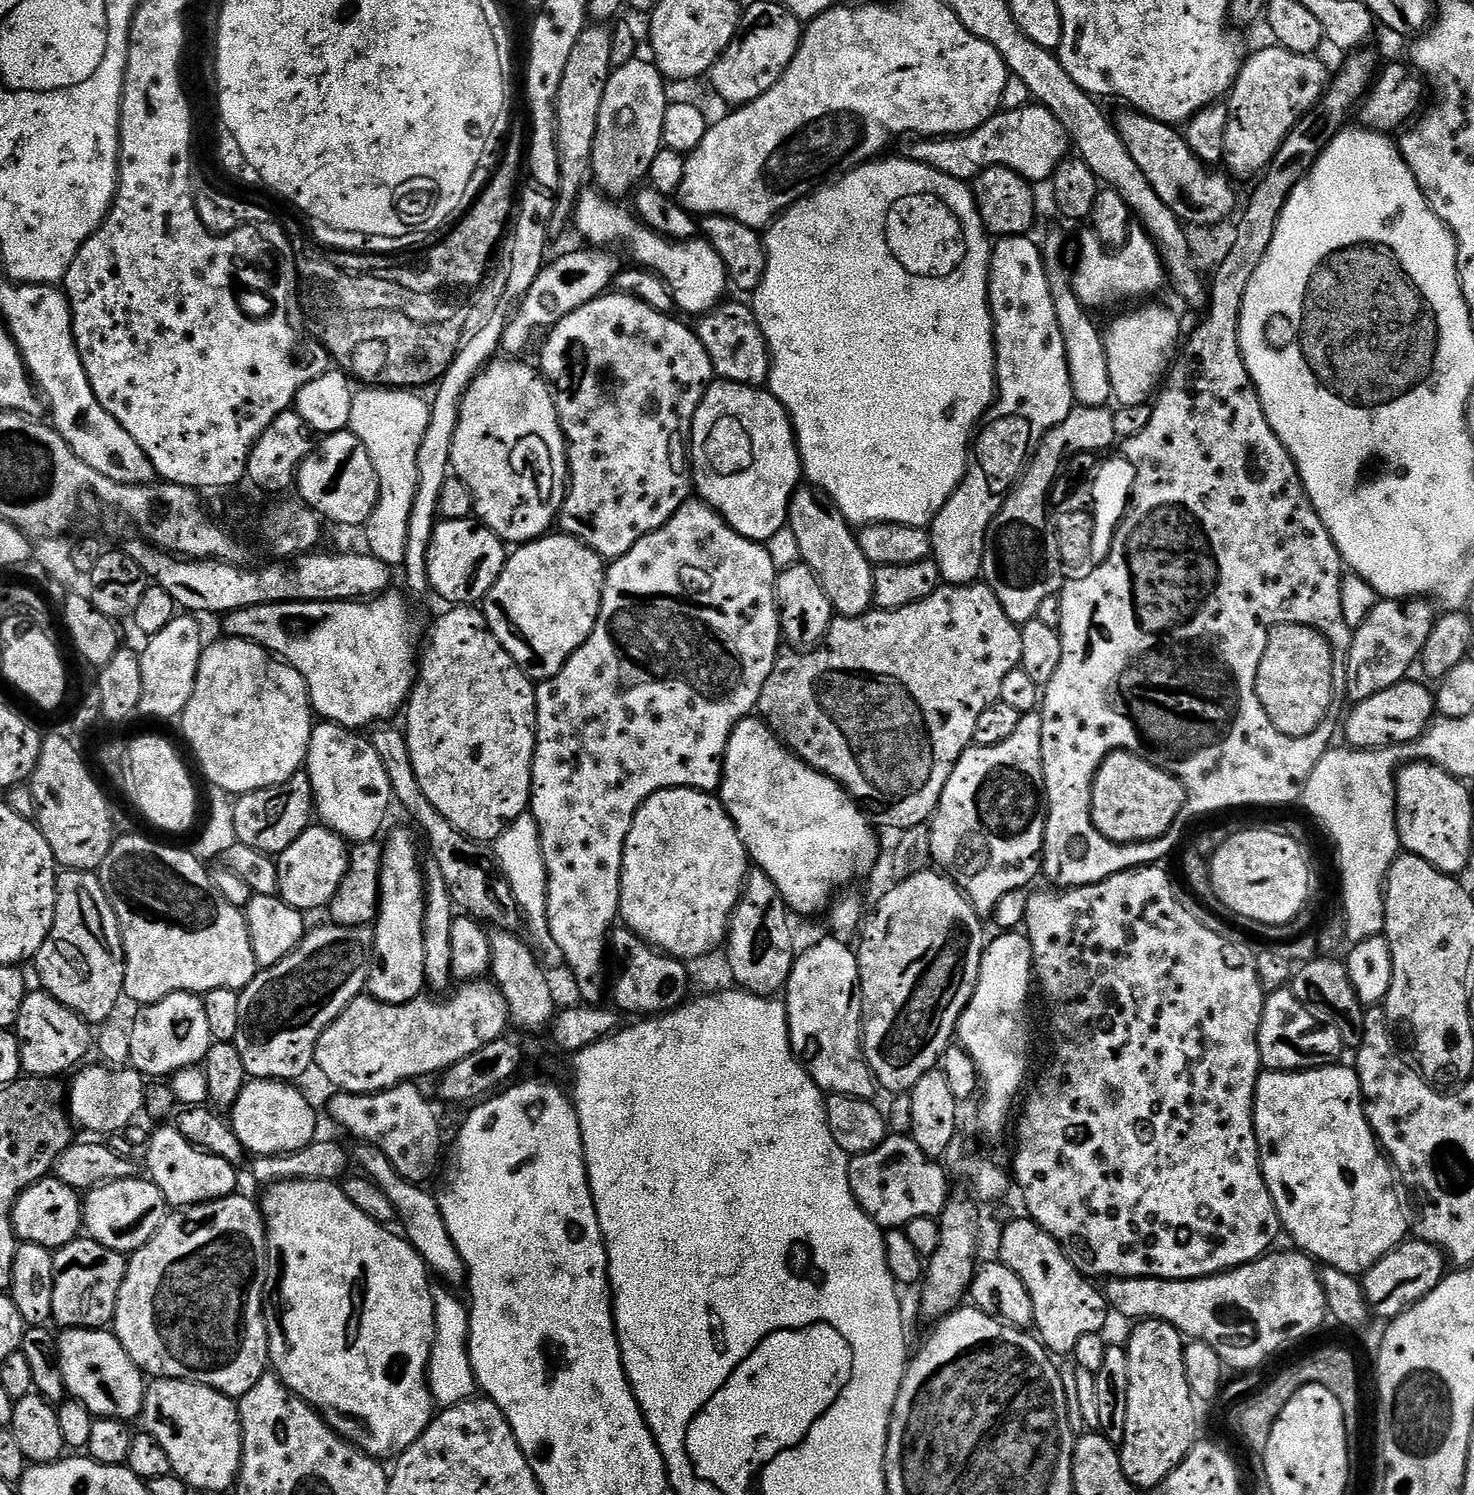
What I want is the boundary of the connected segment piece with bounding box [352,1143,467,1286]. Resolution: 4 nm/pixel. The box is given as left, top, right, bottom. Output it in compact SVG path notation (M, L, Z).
M361 1143L360 1145L357 1145L356 1148L356 1152L353 1151L352 1154L355 1163L357 1160L362 1168L360 1170L367 1176L367 1179L373 1180L375 1184L379 1186L379 1189L386 1194L391 1202L391 1205L395 1208L397 1221L399 1224L402 1224L403 1229L401 1229L401 1231L403 1232L405 1239L412 1246L412 1248L415 1249L416 1253L423 1258L424 1264L427 1265L433 1273L438 1272L446 1280L444 1282L447 1285L463 1285L467 1279L467 1268L462 1262L461 1255L458 1254L457 1247L454 1246L453 1239L450 1238L449 1231L446 1230L445 1220L441 1216L441 1210L439 1206L437 1206L435 1195L430 1192L427 1193L426 1191L428 1190L425 1187L412 1184L408 1180L402 1178L402 1176L394 1170L394 1166L386 1154L384 1154L382 1150L378 1150L377 1147Z

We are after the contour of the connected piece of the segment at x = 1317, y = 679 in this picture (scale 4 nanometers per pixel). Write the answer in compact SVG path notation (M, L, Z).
M1284 626L1266 634L1266 648L1262 648L1260 660L1256 660L1254 695L1282 732L1316 734L1324 727L1339 697L1334 658L1334 648L1328 648L1324 640L1318 640L1314 630Z

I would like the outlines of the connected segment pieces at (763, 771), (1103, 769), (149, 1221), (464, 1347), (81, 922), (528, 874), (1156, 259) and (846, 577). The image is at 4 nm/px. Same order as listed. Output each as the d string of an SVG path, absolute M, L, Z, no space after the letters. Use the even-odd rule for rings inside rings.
M759 715L739 720L730 734L722 761L718 799L738 830L749 861L778 886L785 908L795 915L796 912L800 916L814 915L824 903L827 905L833 899L835 888L850 883L855 876L868 874L881 855L876 845L877 833L865 809L837 780L823 776L796 753L788 751Z
M1114 751L1103 760L1092 780L1091 820L1100 834L1116 844L1156 840L1173 829L1172 824L1177 816L1179 818L1183 813L1186 800L1187 792L1184 784L1171 772L1165 771L1163 767L1152 764L1132 752Z
M147 1178L110 1180L101 1184L83 1197L82 1207L83 1231L102 1246L125 1254L137 1252L142 1246L146 1246L146 1242L150 1242L170 1211L164 1202L162 1190L158 1190L158 1186L154 1186Z
M433 1287L432 1302L436 1311L436 1337L432 1343L432 1353L428 1358L428 1389L432 1392L433 1401L440 1406L451 1406L461 1404L464 1400L473 1399L477 1395L478 1385L476 1376L472 1373L472 1363L468 1358L468 1314L469 1309L465 1301L459 1300L456 1296L451 1296L447 1287Z
M64 870L57 875L54 922L46 942L34 958L35 964L36 972L44 983L41 984L43 991L62 1002L62 1006L74 1010L92 1026L100 1026L113 1019L112 1011L124 996L124 939L120 937L120 923L95 871Z
M525 814L509 824L494 842L494 855L496 861L500 863L500 869L503 870L504 876L510 882L510 890L514 894L516 905L520 907L523 916L523 927L525 929L528 927L527 935L534 945L535 951L545 961L547 961L546 959L550 960L548 962L562 961L562 950L558 950L558 942L554 942L548 925L548 911L546 910L548 879L542 858L540 831L535 818L531 814Z
M1136 226L1128 233L1128 241L1121 248L1109 250L1097 238L1095 232L1088 230L1080 240L1080 257L1072 272L1072 289L1081 304L1089 310L1112 308L1127 300L1147 301L1160 287L1165 287L1166 273L1160 261L1160 251L1143 228Z
M811 486L796 489L788 507L786 527L798 538L800 560L816 576L836 616L860 616L873 607L874 566L866 562L853 525L817 489Z

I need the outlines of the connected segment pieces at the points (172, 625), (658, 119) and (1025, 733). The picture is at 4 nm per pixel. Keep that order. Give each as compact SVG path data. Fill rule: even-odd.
M177 614L174 619L158 634L147 637L148 645L140 652L142 662L142 702L140 703L139 715L157 716L160 720L168 720L171 716L179 717L185 706L190 702L190 694L194 694L196 675L200 665L200 656L203 654L205 645L200 644L200 624L195 615Z
M637 58L612 70L598 110L590 176L595 187L612 198L631 193L647 177L650 162L654 162L664 143L662 118L666 118L670 97L664 89L666 80L660 75L660 69L645 60Z
M1024 714L1018 730L1006 742L989 748L973 746L961 754L930 821L931 863L957 884L978 915L991 917L1002 894L1027 889L1028 883L1041 875L1045 815L1042 722L1039 715Z

